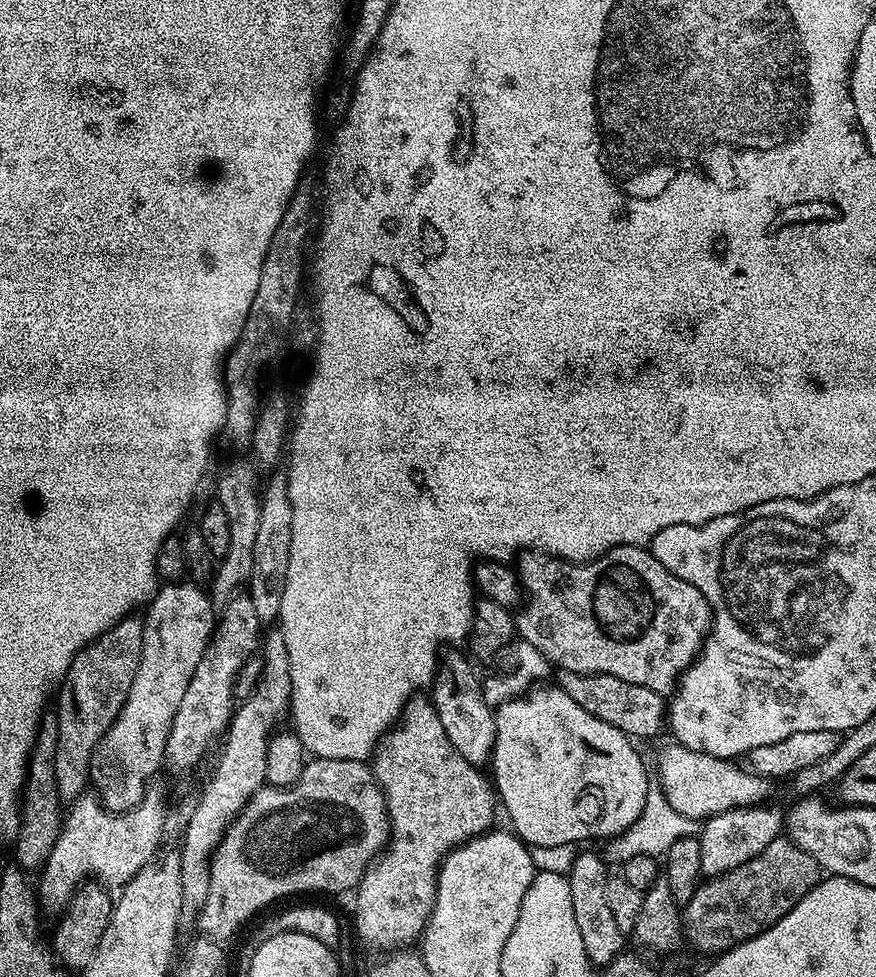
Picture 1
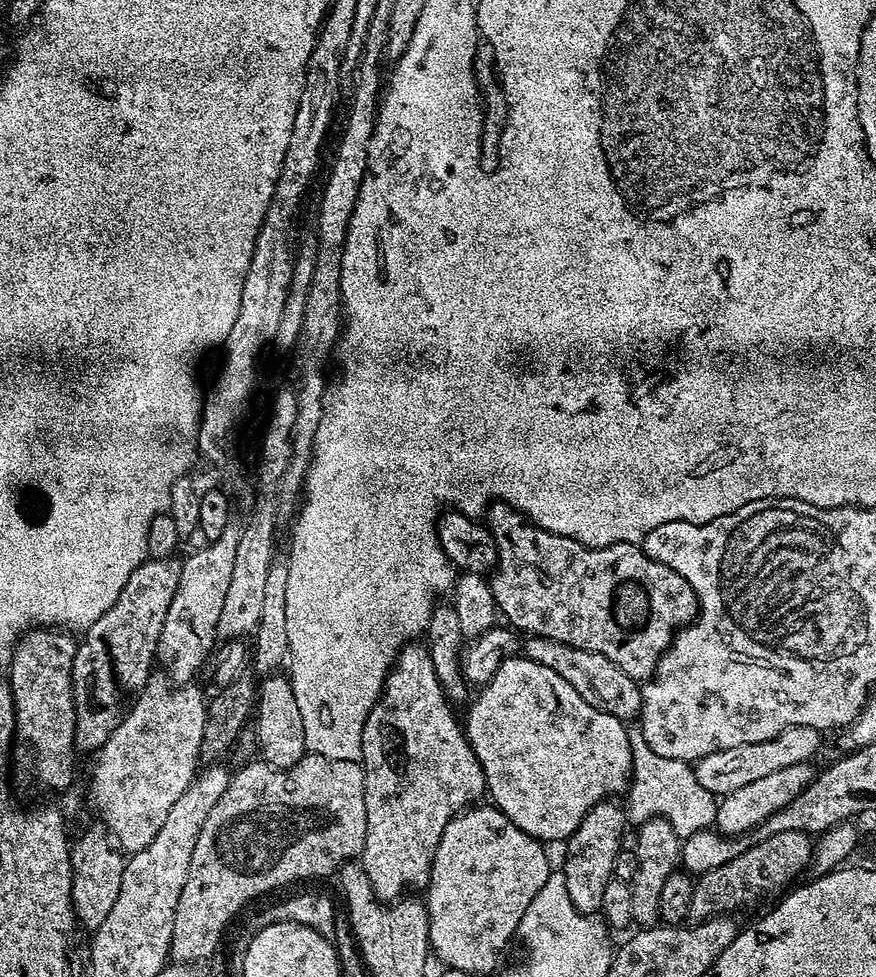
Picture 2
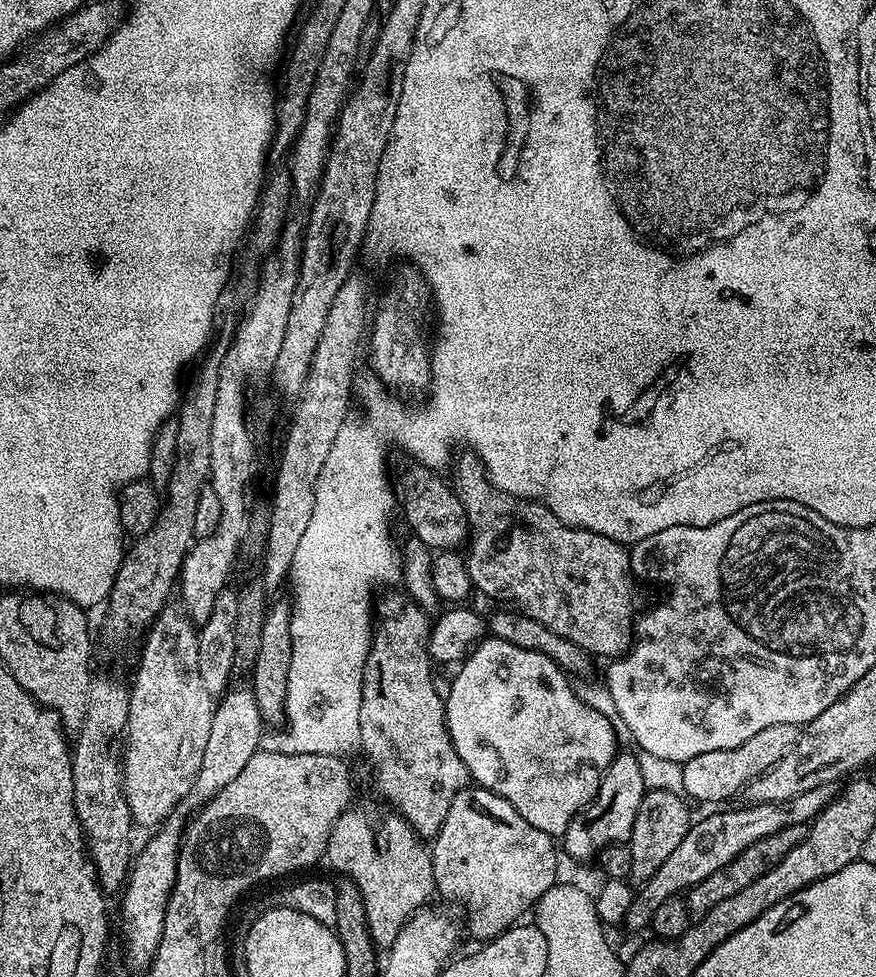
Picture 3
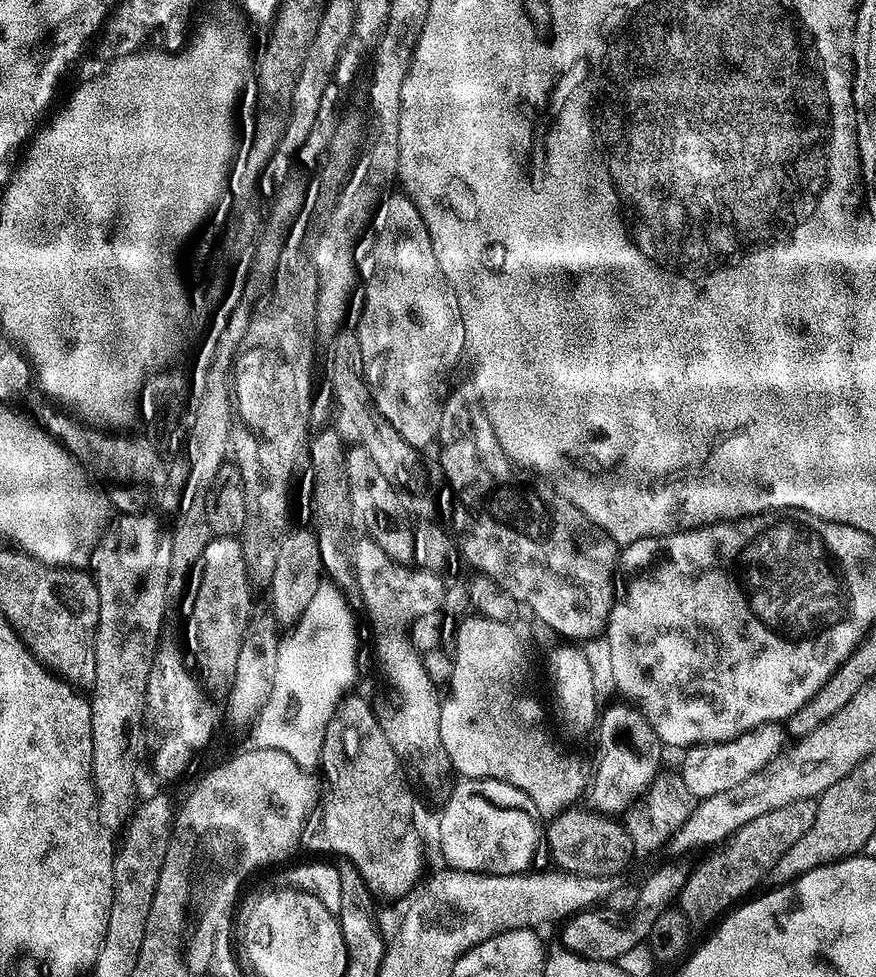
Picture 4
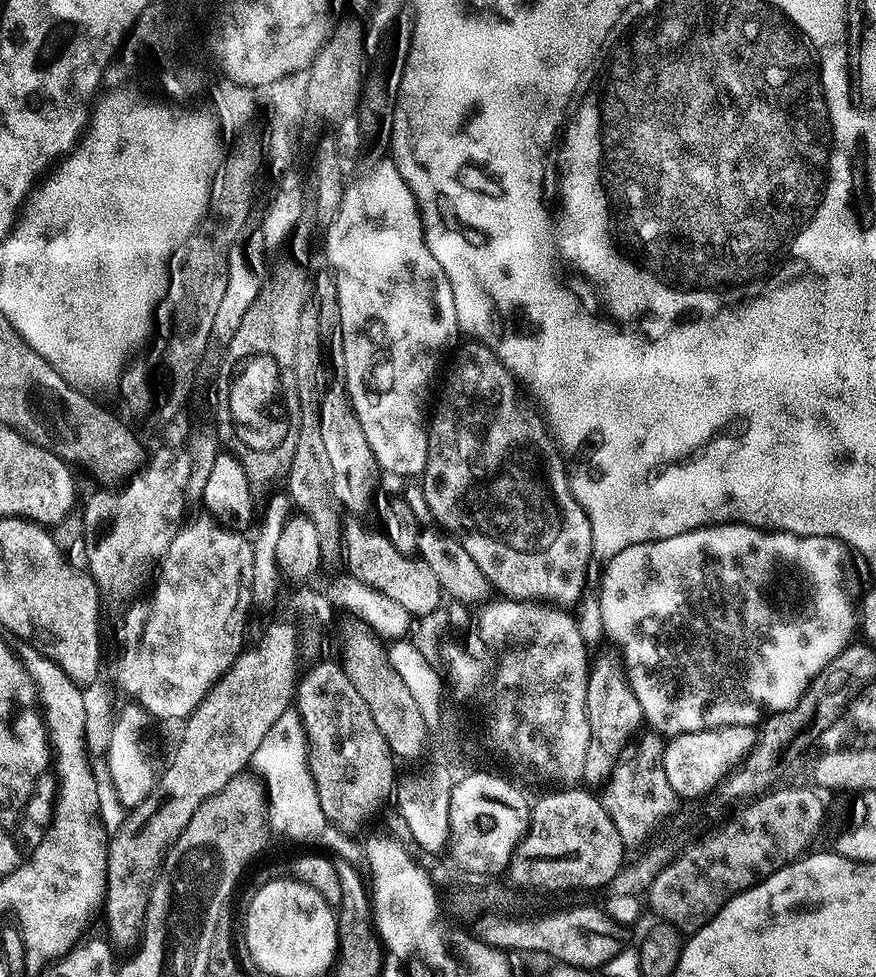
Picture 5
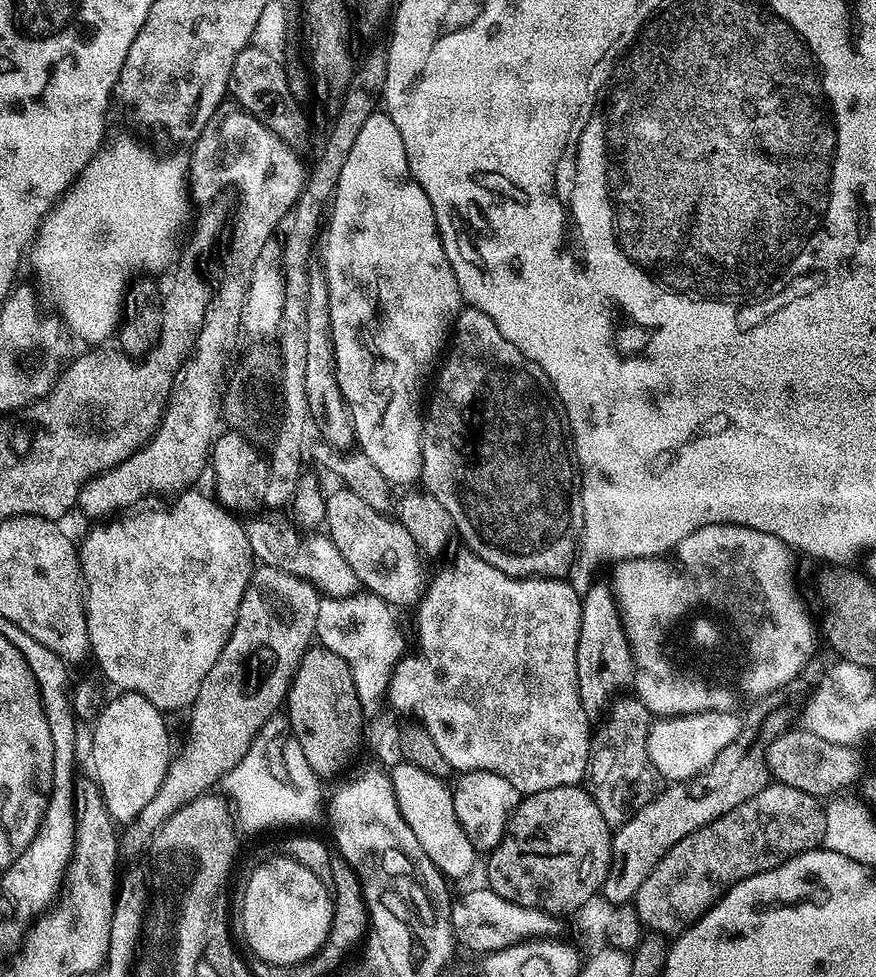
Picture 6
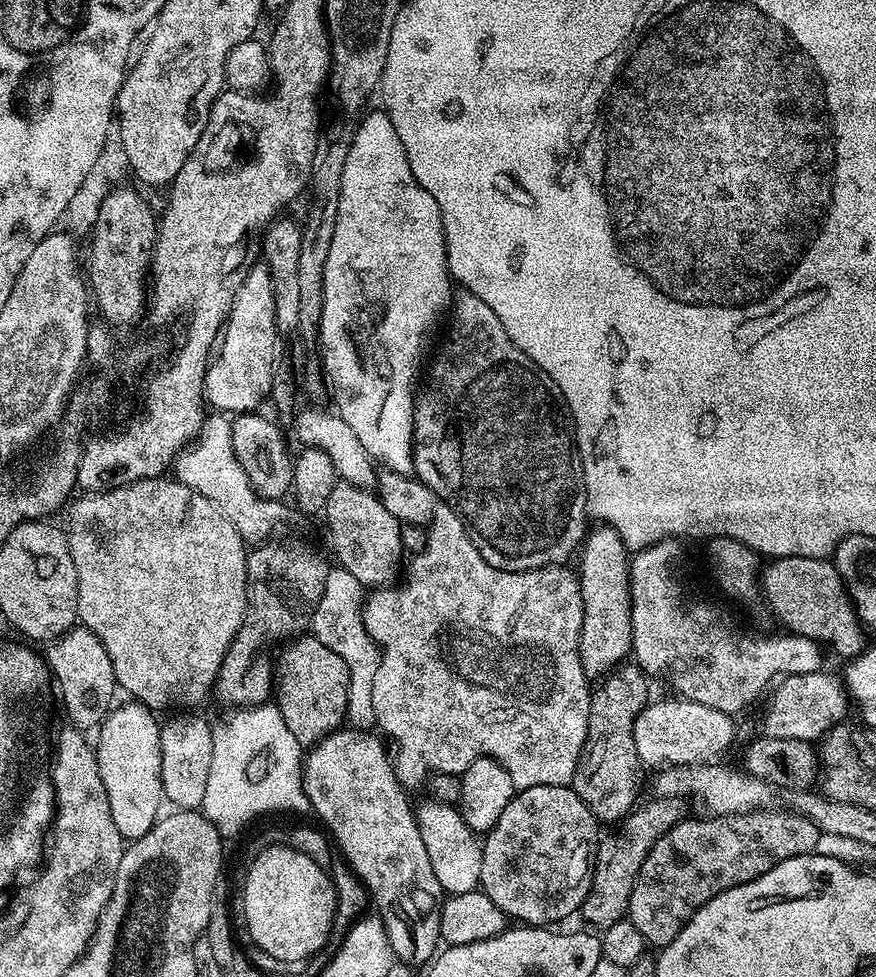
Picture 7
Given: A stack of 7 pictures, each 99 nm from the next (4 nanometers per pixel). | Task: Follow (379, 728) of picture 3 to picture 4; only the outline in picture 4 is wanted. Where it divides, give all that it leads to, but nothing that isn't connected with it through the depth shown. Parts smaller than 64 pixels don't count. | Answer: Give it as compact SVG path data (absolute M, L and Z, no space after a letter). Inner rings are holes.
M364 538L351 553L351 568L355 572L355 591L360 591L360 600L364 603L364 612L372 623L372 648L376 651L376 664L380 667L382 675L388 679L392 687L393 700L375 709L374 715L384 733L390 750L396 755L401 765L408 767L408 772L433 796L437 802L443 801L452 790L454 783L454 769L446 750L442 746L440 737L440 705L441 693L436 693L428 672L424 669L421 653L412 645L410 629L414 621L422 618L427 612L440 612L440 603L444 600L444 584L441 577L433 572L417 570L412 566L403 566L386 558L382 546L374 541Z

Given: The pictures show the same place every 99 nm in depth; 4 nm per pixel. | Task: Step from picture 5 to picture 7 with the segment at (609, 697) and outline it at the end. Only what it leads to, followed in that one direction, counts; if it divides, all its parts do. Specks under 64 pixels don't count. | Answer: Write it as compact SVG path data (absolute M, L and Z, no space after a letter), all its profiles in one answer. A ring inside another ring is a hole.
M596 526L585 535L578 548L578 579L582 594L580 657L589 678L603 678L625 663L632 651L632 596L628 593L629 549L614 528Z

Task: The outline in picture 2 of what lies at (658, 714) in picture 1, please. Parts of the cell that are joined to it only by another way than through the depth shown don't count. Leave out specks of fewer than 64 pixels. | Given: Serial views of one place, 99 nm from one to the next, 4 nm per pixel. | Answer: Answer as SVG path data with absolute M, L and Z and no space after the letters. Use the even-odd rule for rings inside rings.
M528 636L523 641L522 654L527 660L538 662L554 670L554 674L566 678L566 682L570 682L570 686L574 686L574 690L578 690L578 694L590 702L590 706L625 722L635 721L639 717L644 697L641 685L630 678L622 666L614 666L614 662L610 662L610 658L605 658L603 654L594 654L594 650L578 650L578 646L541 636Z

